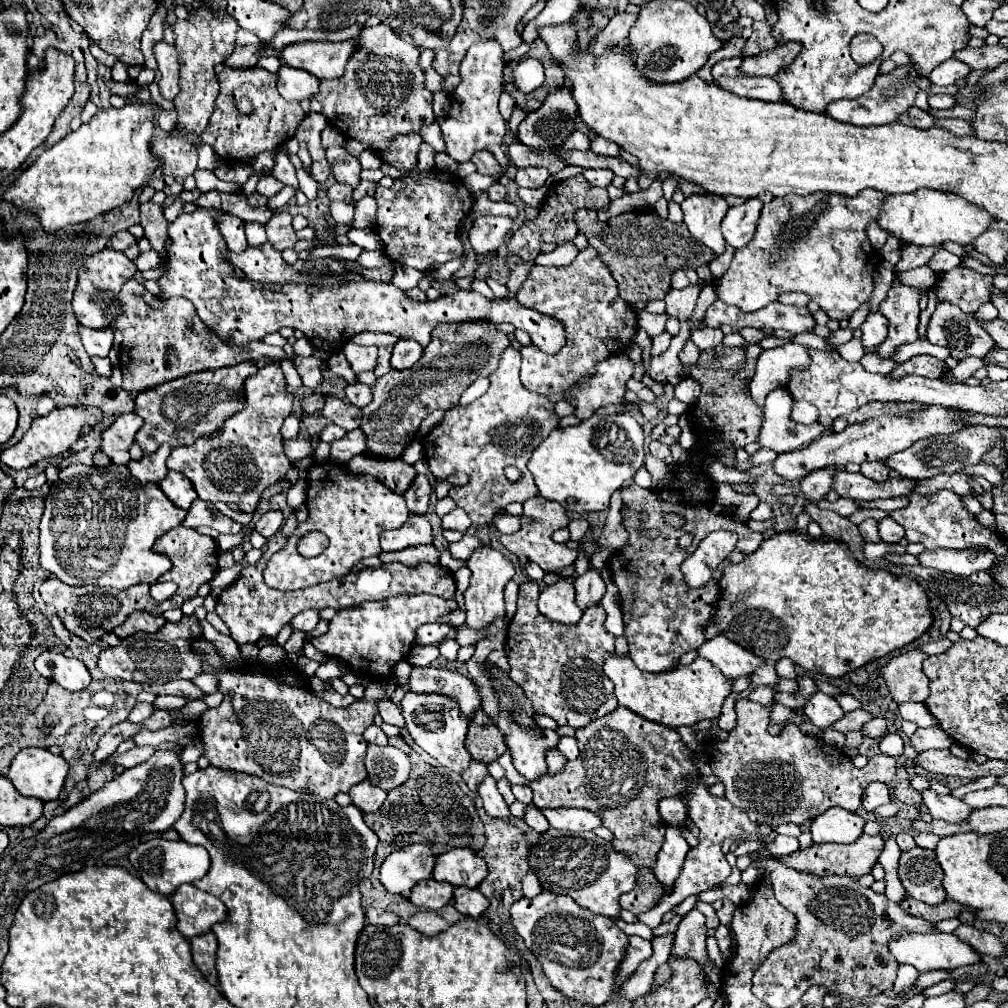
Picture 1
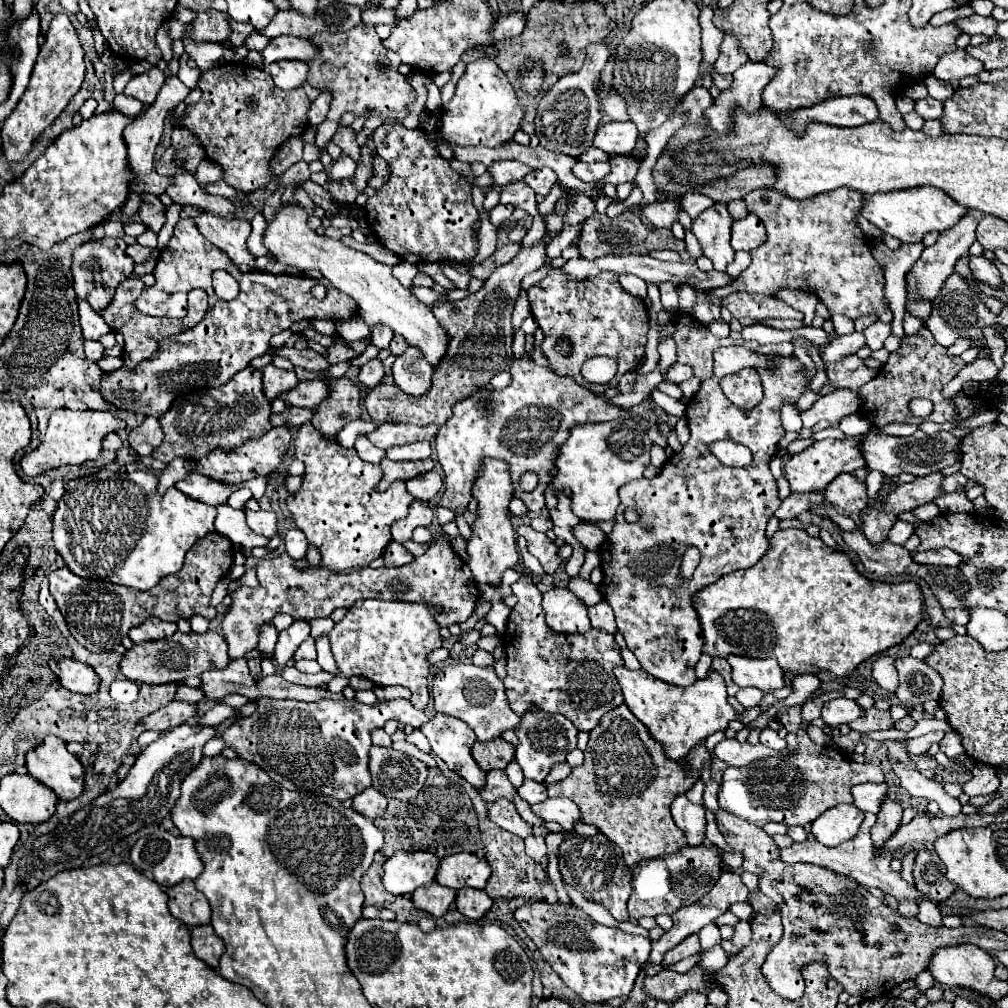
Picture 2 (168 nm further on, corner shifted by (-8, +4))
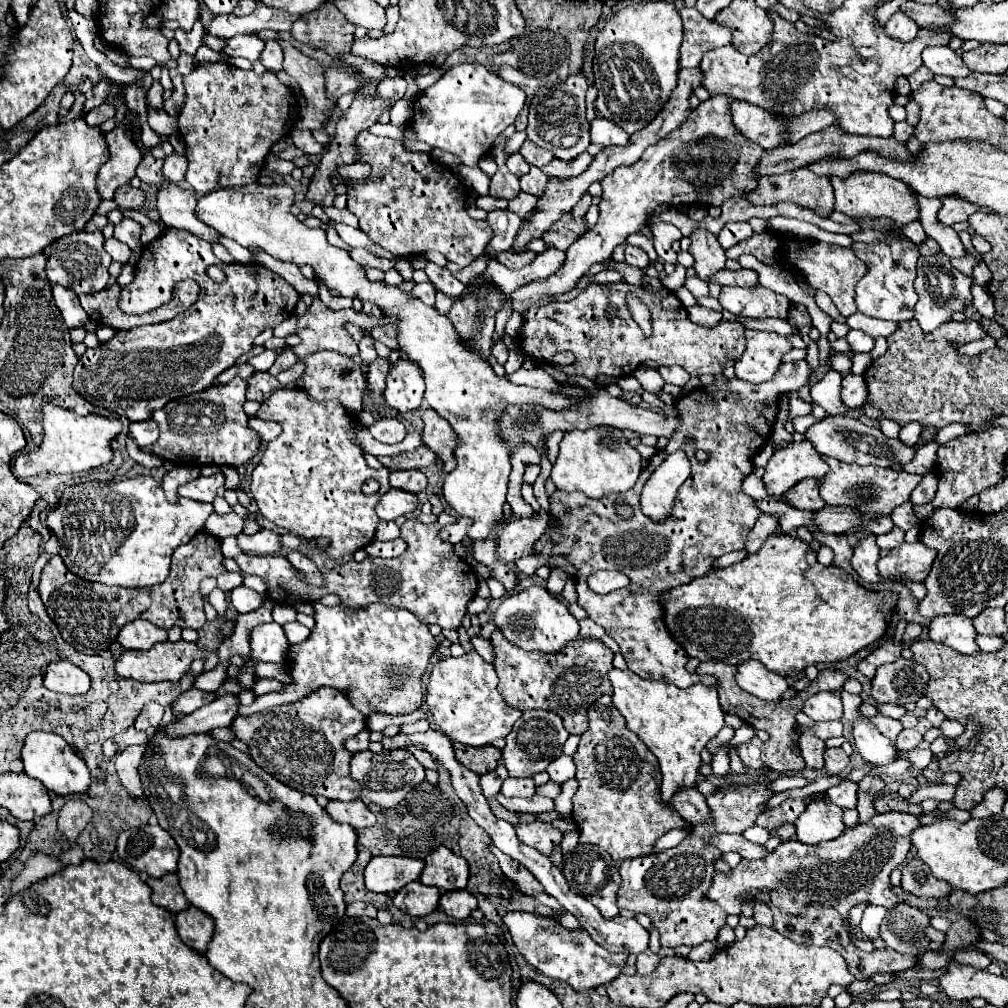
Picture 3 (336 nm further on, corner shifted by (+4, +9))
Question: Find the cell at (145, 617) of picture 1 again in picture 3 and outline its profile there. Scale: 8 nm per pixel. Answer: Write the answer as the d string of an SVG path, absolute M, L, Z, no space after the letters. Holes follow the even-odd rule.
M144 620L128 622L128 626L124 626L118 634L118 642L124 650L150 650L156 642L164 640L168 640L166 630Z

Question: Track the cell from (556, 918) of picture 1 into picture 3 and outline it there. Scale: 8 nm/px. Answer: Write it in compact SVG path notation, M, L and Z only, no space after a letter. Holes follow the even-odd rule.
M508 912L504 916L504 924L510 932L512 942L528 964L550 978L568 982L574 990L590 990L602 986L604 982L612 982L628 958L628 954L608 954L608 950L598 946L586 930L578 930L578 934L570 932L552 918L542 918L526 912Z

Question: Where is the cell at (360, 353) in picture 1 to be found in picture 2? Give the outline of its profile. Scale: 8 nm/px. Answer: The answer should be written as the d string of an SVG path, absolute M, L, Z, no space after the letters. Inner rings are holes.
M384 325L376 327L376 329L372 329L372 345L376 345L378 349L388 349L392 335L394 333L390 327L384 327Z

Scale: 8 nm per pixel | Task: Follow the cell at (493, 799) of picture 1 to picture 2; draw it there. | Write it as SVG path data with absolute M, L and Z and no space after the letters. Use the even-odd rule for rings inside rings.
M496 799L496 801L488 807L488 817L490 817L496 825L500 825L502 829L506 829L506 831L510 831L510 833L514 833L514 835L518 835L518 837L522 837L522 839L526 839L530 833L536 833L536 835L542 835L542 837L546 837L546 833L548 833L548 829L546 829L544 825L538 825L538 827L536 827L536 825L526 823L526 821L520 817L516 805L510 803L508 799Z

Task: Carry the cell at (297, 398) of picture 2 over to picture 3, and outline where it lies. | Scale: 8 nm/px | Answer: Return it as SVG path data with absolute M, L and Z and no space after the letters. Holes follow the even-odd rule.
M256 372L246 382L248 382L246 398L248 400L256 400L256 402L268 400L270 395L278 389L295 388L293 384L289 384L289 386L282 385L275 377L268 374L268 372Z

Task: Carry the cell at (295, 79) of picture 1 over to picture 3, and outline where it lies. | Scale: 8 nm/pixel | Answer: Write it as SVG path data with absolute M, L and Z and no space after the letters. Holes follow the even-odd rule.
M268 40L266 46L264 46L264 50L262 50L262 54L260 54L260 62L268 70L274 72L274 70L282 70L282 60L284 60L284 56L282 56L282 48L278 46L278 42Z

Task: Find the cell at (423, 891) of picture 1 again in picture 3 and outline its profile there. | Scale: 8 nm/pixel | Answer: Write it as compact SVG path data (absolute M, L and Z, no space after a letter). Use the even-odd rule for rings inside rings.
M420 882L406 884L392 898L396 908L400 908L402 912L406 912L414 918L428 916L432 910L436 910L438 900L440 900L440 890L436 890L432 886L422 886Z

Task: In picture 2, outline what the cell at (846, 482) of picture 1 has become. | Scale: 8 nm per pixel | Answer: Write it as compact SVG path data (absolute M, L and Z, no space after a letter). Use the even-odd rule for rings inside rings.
M840 473L824 489L824 497L828 503L832 503L848 513L860 513L868 503L866 483L862 479L858 479L854 473Z

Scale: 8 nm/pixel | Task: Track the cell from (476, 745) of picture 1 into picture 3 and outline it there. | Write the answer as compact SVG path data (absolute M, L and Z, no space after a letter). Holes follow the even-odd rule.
M454 744L454 754L462 766L466 766L468 770L472 770L480 776L498 766L502 752L494 746L472 748L472 746L464 746L464 744Z

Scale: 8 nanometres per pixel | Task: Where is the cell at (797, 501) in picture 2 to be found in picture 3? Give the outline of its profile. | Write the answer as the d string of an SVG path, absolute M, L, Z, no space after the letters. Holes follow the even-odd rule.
M760 514L758 520L756 520L756 524L754 524L754 528L752 528L750 534L748 534L748 540L746 540L746 544L744 544L744 550L746 550L748 554L758 552L758 550L762 548L764 540L766 540L776 528L778 528L778 526L776 526L776 518L772 518L770 514Z

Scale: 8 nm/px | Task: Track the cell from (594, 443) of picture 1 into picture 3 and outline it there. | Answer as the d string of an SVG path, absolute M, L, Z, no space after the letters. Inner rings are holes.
M594 428L594 430L572 430L564 434L564 440L560 442L560 454L556 462L552 464L550 478L554 480L558 490L564 492L584 492L588 498L600 500L608 494L620 494L634 486L638 480L638 474L642 470L640 466L640 454L628 444L622 430L616 428Z

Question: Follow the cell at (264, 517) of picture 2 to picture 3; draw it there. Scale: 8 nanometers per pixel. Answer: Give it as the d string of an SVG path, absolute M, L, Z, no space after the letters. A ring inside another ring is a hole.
M214 512L206 520L206 532L216 536L216 538L238 536L242 532L242 524L244 524L244 520L234 512L228 512L228 514L216 514Z

